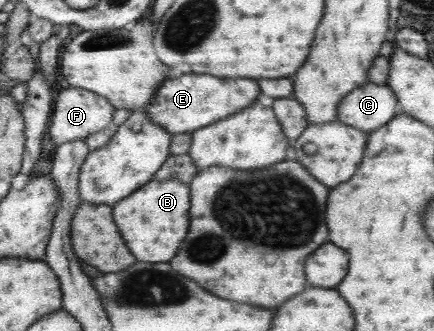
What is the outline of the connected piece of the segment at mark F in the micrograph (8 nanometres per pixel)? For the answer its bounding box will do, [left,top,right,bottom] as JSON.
[49,86,117,147]

